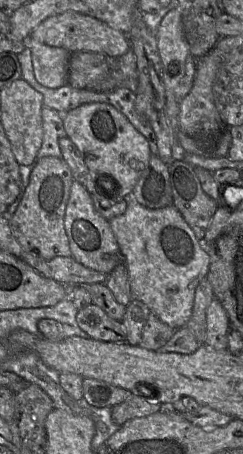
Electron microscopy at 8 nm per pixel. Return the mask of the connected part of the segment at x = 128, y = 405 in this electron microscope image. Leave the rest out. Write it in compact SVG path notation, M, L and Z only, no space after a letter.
M143 386L142 394L130 393L122 403L112 407L112 420L119 426L133 418L151 415L162 410L162 405L146 400L147 397L155 396L156 391L150 392L148 387Z

